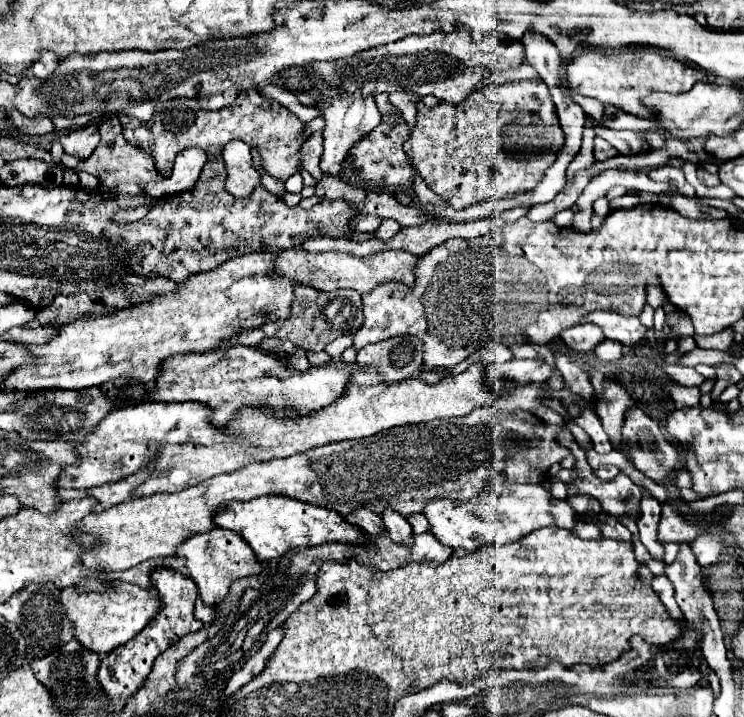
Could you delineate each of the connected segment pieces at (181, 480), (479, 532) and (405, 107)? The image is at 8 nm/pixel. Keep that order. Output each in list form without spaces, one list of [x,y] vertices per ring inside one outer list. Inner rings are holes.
[[[474,364],[468,366],[462,374],[446,376],[436,384],[420,382],[418,378],[406,378],[394,384],[376,384],[376,386],[362,386],[352,382],[344,390],[344,394],[336,398],[332,404],[328,404],[324,410],[302,414],[298,418],[280,414],[268,406],[260,406],[260,408],[248,406],[240,410],[240,414],[234,414],[234,418],[224,426],[224,434],[232,436],[232,440],[228,442],[214,444],[214,446],[200,446],[192,442],[160,446],[158,442],[148,442],[148,450],[152,454],[150,466],[156,474],[150,476],[146,482],[142,482],[138,488],[134,488],[132,498],[148,498],[156,492],[176,492],[200,484],[216,474],[240,470],[252,462],[288,458],[330,442],[366,438],[394,426],[466,416],[474,408],[484,404],[494,406],[496,400],[488,398],[488,394],[480,390],[480,374],[482,374],[482,366]]]
[[[512,484],[504,488],[498,500],[484,504],[478,496],[466,502],[434,498],[424,506],[424,516],[428,518],[430,532],[444,544],[476,550],[484,544],[508,544],[514,542],[532,530],[544,526],[558,526],[558,528],[574,528],[574,508],[566,500],[556,500],[548,490],[540,484]]]
[[[392,92],[390,100],[394,106],[402,110],[402,118],[406,120],[408,128],[414,128],[416,126],[416,100],[420,98],[412,92]]]

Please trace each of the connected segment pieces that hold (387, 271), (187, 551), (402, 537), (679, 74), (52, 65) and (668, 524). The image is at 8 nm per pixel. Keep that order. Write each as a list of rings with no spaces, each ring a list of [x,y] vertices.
[[[290,248],[276,252],[274,274],[312,286],[316,290],[330,292],[336,288],[352,288],[358,290],[360,294],[368,294],[372,288],[376,288],[380,282],[386,280],[400,280],[410,286],[414,282],[414,266],[416,266],[416,256],[404,250],[386,250],[374,256],[358,258],[348,252],[306,252],[300,248]]]
[[[212,528],[204,534],[188,536],[176,548],[176,556],[182,556],[186,560],[188,576],[196,582],[200,590],[200,598],[206,606],[216,606],[228,594],[232,580],[258,574],[260,568],[266,566],[256,558],[252,548],[244,542],[244,538],[240,538],[240,534],[236,534],[234,530],[222,530],[222,528]]]
[[[386,508],[382,514],[380,514],[384,526],[386,526],[386,532],[390,538],[394,538],[394,542],[408,542],[408,538],[412,538],[412,528],[408,524],[408,520],[398,514],[396,510],[392,508]]]
[[[584,50],[566,66],[566,82],[568,88],[600,100],[602,104],[612,104],[622,108],[624,112],[640,116],[640,100],[650,92],[680,92],[680,86],[692,86],[690,80],[692,70],[688,66],[678,66],[678,60],[670,56],[662,56],[658,52],[636,50],[636,52],[620,52],[620,54],[600,54],[592,50]]]
[[[46,52],[34,66],[32,66],[32,74],[36,76],[36,78],[48,78],[48,76],[52,76],[52,72],[58,68],[58,58],[56,58],[56,54],[52,54],[52,52]]]
[[[662,504],[662,520],[658,528],[658,540],[672,542],[692,542],[700,534],[702,520],[686,520],[678,514],[678,508],[672,504]]]

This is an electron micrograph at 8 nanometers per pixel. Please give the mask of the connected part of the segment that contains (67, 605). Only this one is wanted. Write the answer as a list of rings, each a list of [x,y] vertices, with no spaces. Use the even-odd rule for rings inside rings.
[[[112,580],[106,584],[108,588],[104,592],[76,592],[74,588],[64,588],[60,592],[60,602],[66,610],[70,624],[74,626],[74,638],[86,650],[102,656],[134,638],[160,610],[158,594],[154,590],[144,590],[140,586],[120,580]]]

